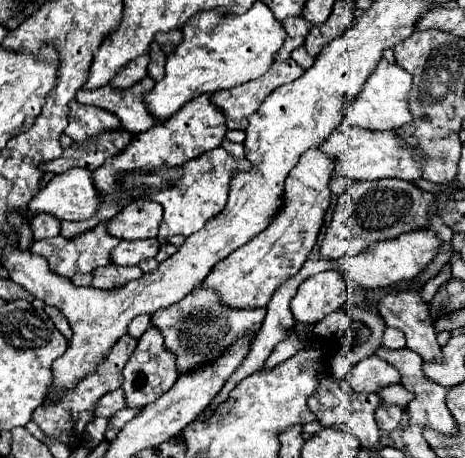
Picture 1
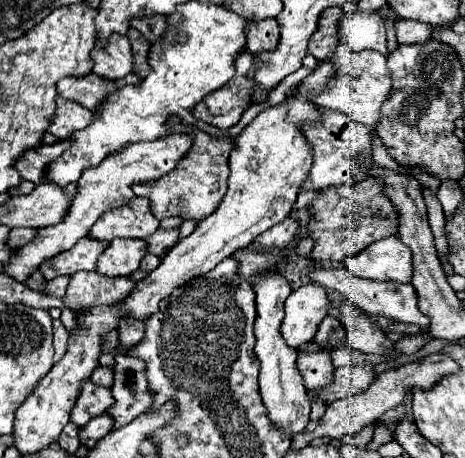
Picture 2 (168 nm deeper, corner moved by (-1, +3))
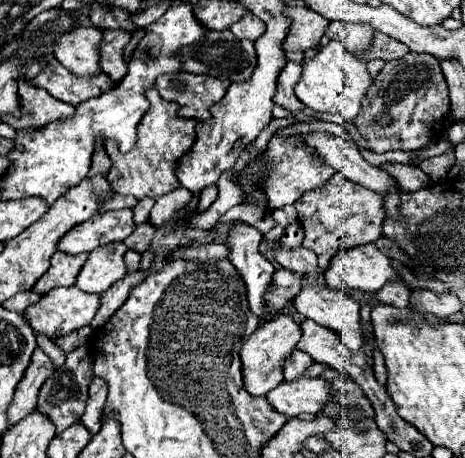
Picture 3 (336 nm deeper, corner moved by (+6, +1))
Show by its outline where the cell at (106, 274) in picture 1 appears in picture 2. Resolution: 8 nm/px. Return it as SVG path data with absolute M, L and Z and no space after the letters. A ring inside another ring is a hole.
M95 272L71 274L63 306L75 314L95 306L115 306L125 300L133 288L135 282L131 278L99 278Z

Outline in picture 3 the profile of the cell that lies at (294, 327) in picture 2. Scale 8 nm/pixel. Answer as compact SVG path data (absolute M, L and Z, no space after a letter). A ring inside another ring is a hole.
M280 312L280 316L276 316L274 320L264 322L264 326L260 326L242 346L240 356L242 356L242 364L244 364L244 384L246 390L254 396L266 396L272 388L276 388L284 378L282 378L282 368L284 368L284 360L296 350L296 344L300 342L300 324L286 312Z

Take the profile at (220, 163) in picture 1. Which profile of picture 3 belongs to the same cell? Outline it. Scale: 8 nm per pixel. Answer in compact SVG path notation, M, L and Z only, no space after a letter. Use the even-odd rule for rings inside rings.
M156 88L146 92L150 100L150 110L146 112L144 120L140 120L138 126L138 144L128 152L122 154L118 150L118 144L108 140L104 144L104 150L108 152L112 160L112 168L108 172L108 180L114 188L114 192L120 192L122 196L136 196L136 200L152 196L154 200L166 192L172 192L180 188L180 180L176 176L176 168L180 160L192 150L192 142L196 140L196 119L185 119L176 116L179 106L167 102L158 94ZM169 115L169 116L168 116Z

